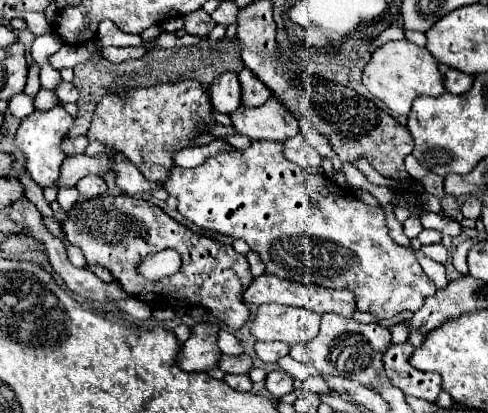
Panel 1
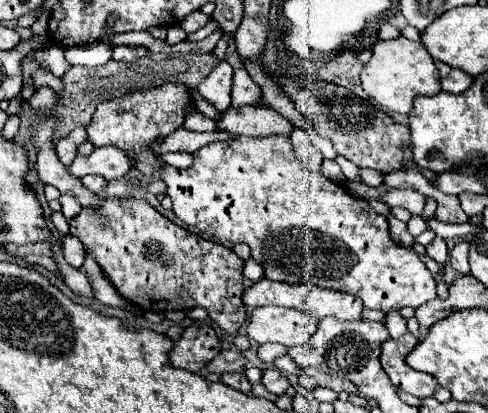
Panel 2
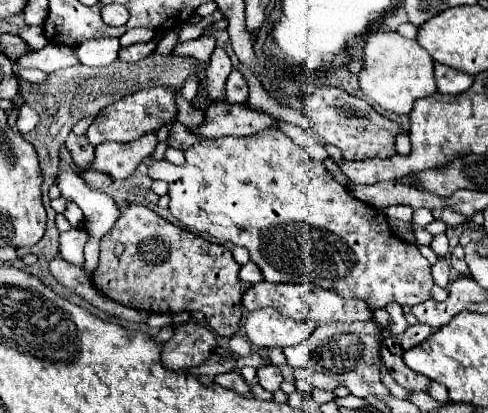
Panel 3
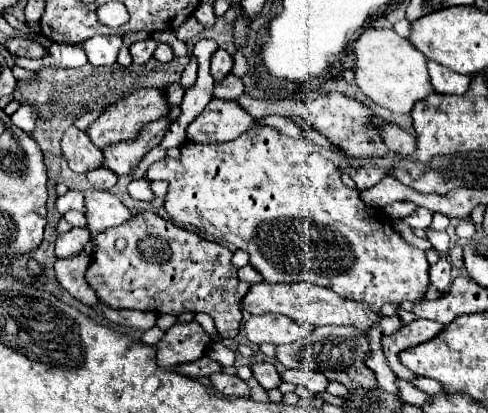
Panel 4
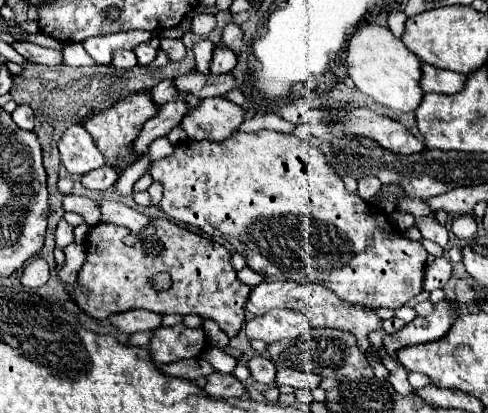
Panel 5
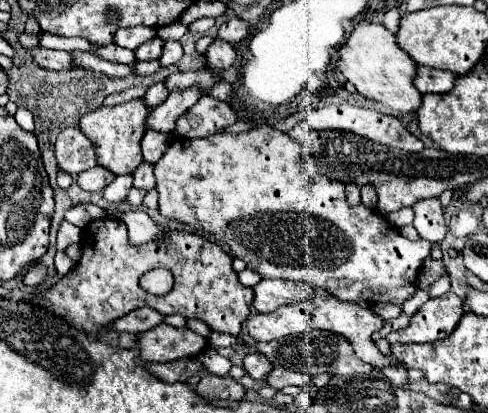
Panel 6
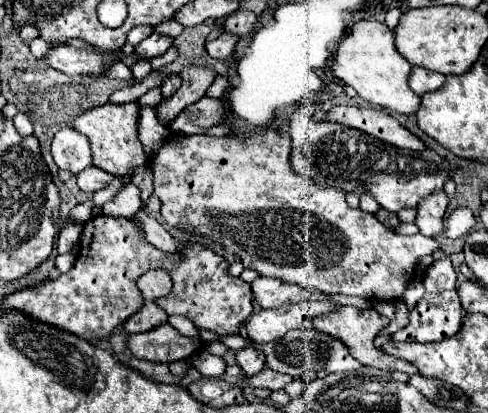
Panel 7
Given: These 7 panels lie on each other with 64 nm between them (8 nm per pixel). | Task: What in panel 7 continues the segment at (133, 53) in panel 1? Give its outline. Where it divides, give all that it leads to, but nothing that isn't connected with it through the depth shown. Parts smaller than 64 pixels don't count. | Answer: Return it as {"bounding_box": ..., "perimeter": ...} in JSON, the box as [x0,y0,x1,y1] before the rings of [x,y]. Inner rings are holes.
{"bounding_box":[134,34,174,60],"perimeter":[[[152,34],[152,36],[144,38],[140,44],[136,44],[134,50],[140,52],[142,58],[150,60],[150,58],[154,58],[154,56],[164,54],[172,44],[174,44],[174,38],[170,38],[170,36],[162,36],[162,34]]]}

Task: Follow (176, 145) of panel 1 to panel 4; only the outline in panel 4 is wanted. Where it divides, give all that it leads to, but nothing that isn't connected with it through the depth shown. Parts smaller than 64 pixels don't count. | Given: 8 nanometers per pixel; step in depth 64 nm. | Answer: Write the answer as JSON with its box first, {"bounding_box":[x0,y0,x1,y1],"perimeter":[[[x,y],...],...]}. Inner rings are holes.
{"bounding_box":[86,88,168,150],"perimeter":[[[144,88],[144,90],[136,90],[132,92],[130,96],[118,100],[116,104],[108,106],[88,128],[86,128],[86,134],[92,138],[94,146],[98,146],[100,150],[112,146],[112,144],[118,144],[118,142],[124,142],[124,140],[130,140],[130,138],[136,138],[136,134],[140,132],[140,128],[160,116],[166,116],[168,114],[168,102],[166,102],[166,96],[162,90],[152,90],[152,88]]]}

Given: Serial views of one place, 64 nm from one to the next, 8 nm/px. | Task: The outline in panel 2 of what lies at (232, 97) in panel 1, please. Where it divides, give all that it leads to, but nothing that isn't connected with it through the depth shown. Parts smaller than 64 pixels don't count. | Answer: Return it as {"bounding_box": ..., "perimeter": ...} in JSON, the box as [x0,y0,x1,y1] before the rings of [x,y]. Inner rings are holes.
{"bounding_box":[198,34,232,110],"perimeter":[[[228,34],[220,38],[216,48],[212,50],[216,58],[216,66],[212,72],[198,84],[198,92],[214,104],[216,110],[230,108],[230,86],[232,86],[232,66],[226,62],[226,46],[228,46]]]}

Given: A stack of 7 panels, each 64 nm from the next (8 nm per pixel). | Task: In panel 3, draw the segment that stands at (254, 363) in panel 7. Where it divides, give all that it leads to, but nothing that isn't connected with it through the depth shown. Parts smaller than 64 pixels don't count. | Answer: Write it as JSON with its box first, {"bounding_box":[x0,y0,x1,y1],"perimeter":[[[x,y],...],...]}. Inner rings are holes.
{"bounding_box":[256,364,282,392],"perimeter":[[[272,364],[258,368],[256,374],[258,374],[260,386],[266,388],[268,392],[276,392],[276,390],[280,388],[280,384],[282,384],[282,374],[280,374],[280,370],[278,370],[276,366],[272,366]]]}

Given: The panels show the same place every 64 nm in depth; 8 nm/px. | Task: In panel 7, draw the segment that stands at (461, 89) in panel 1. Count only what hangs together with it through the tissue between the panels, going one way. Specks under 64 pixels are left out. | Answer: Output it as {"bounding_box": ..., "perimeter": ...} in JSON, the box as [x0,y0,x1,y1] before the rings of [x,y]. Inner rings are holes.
{"bounding_box":[408,68,446,96],"perimeter":[[[412,68],[412,74],[408,78],[408,86],[412,88],[414,94],[422,96],[424,92],[436,90],[444,84],[446,76],[440,76],[438,72],[428,72],[426,68]]]}

